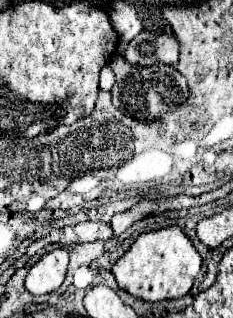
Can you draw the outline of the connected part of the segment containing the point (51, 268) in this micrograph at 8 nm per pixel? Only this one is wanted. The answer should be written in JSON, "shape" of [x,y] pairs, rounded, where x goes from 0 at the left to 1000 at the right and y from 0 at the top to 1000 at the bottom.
{"shape":[[[232,783],[189,808],[172,808],[172,821],[146,827],[120,852],[112,909],[137,928],[197,928],[240,915],[283,871],[292,814],[300,802],[283,783]]]}

